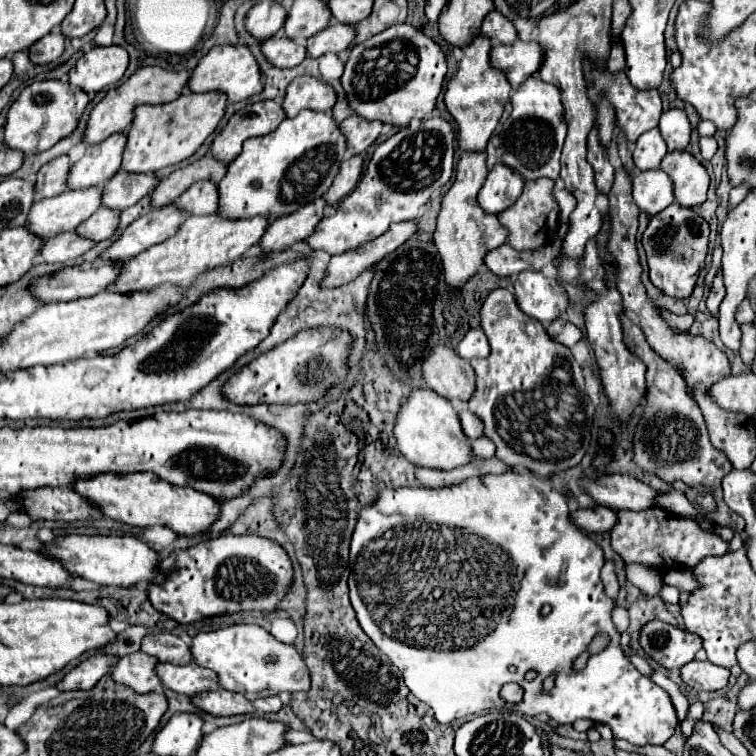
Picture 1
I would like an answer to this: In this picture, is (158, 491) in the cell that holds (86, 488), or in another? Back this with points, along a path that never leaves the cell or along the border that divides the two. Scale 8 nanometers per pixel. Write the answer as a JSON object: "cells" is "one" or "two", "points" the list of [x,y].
{"cells":"one","points":[[153,499]]}

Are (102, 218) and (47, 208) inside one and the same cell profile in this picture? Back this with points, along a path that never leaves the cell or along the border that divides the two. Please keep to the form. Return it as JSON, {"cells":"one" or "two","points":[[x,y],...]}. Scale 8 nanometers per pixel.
{"cells":"two","points":[[74,232],[74,228],[77,228],[78,224],[81,224],[83,223],[83,221],[86,221],[101,206]]}

